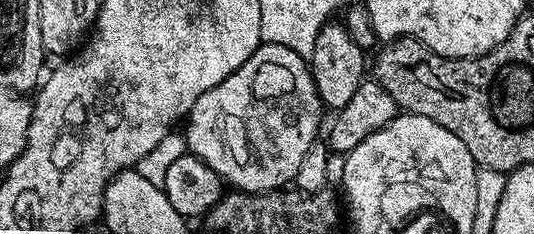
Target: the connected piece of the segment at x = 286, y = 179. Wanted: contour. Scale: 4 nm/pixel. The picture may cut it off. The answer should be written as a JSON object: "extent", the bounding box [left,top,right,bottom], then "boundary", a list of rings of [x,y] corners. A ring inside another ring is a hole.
{"extent":[185,42,325,193],"boundary":[[[263,42],[260,43],[258,50],[236,72],[229,74],[229,78],[225,78],[220,84],[213,86],[213,90],[205,90],[205,94],[201,94],[201,98],[197,98],[193,110],[185,118],[185,125],[187,124],[187,132],[185,131],[187,152],[206,162],[218,176],[223,177],[224,181],[232,189],[250,193],[274,192],[290,185],[294,181],[297,174],[297,166],[301,166],[301,158],[305,158],[305,150],[309,150],[309,146],[320,135],[319,123],[322,122],[323,115],[325,115],[325,109],[323,103],[319,100],[317,86],[313,82],[311,69],[305,56],[289,50],[289,46],[277,46],[273,42]]]}

